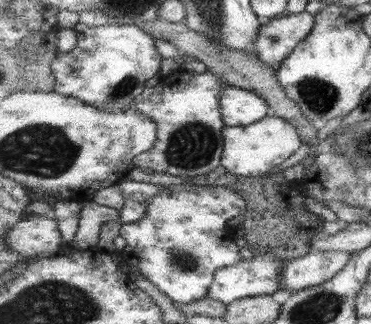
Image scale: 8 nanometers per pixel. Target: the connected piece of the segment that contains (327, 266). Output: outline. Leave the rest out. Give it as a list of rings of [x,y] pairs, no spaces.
[[[344,250],[312,251],[305,257],[290,260],[281,276],[282,290],[292,295],[292,292],[331,281],[352,261],[352,252]]]

